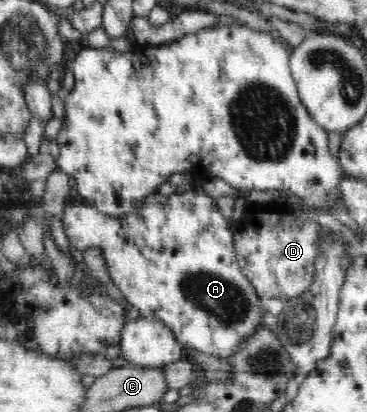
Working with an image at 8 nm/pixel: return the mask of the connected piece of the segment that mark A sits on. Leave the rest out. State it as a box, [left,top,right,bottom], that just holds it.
[60,188,264,359]

